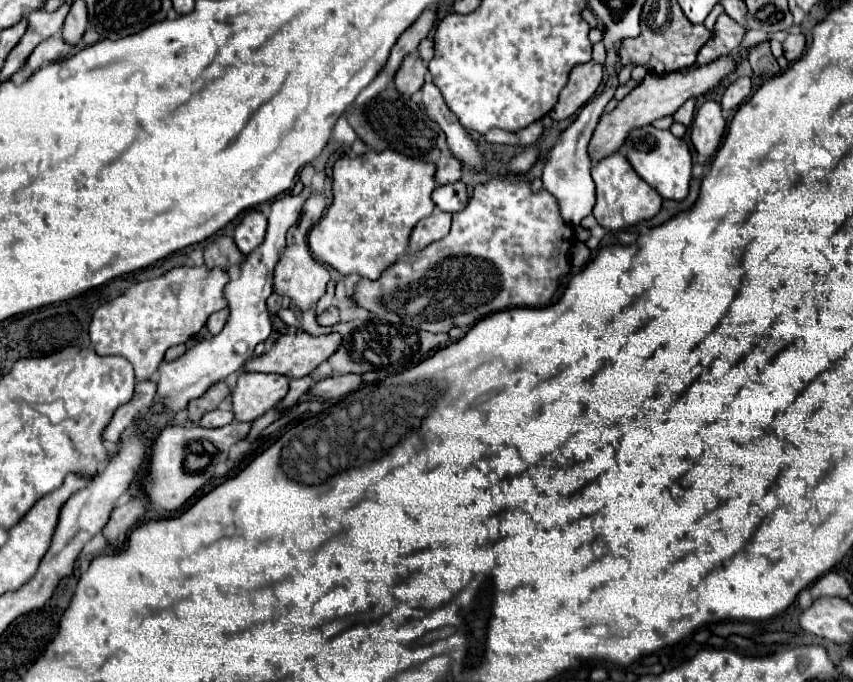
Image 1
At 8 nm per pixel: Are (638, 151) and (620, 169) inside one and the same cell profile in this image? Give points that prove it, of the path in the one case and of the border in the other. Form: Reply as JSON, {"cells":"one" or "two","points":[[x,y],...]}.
{"cells":"two","points":[[622,151],[626,155],[628,162],[632,165],[634,172],[645,183],[654,188],[663,199]]}

